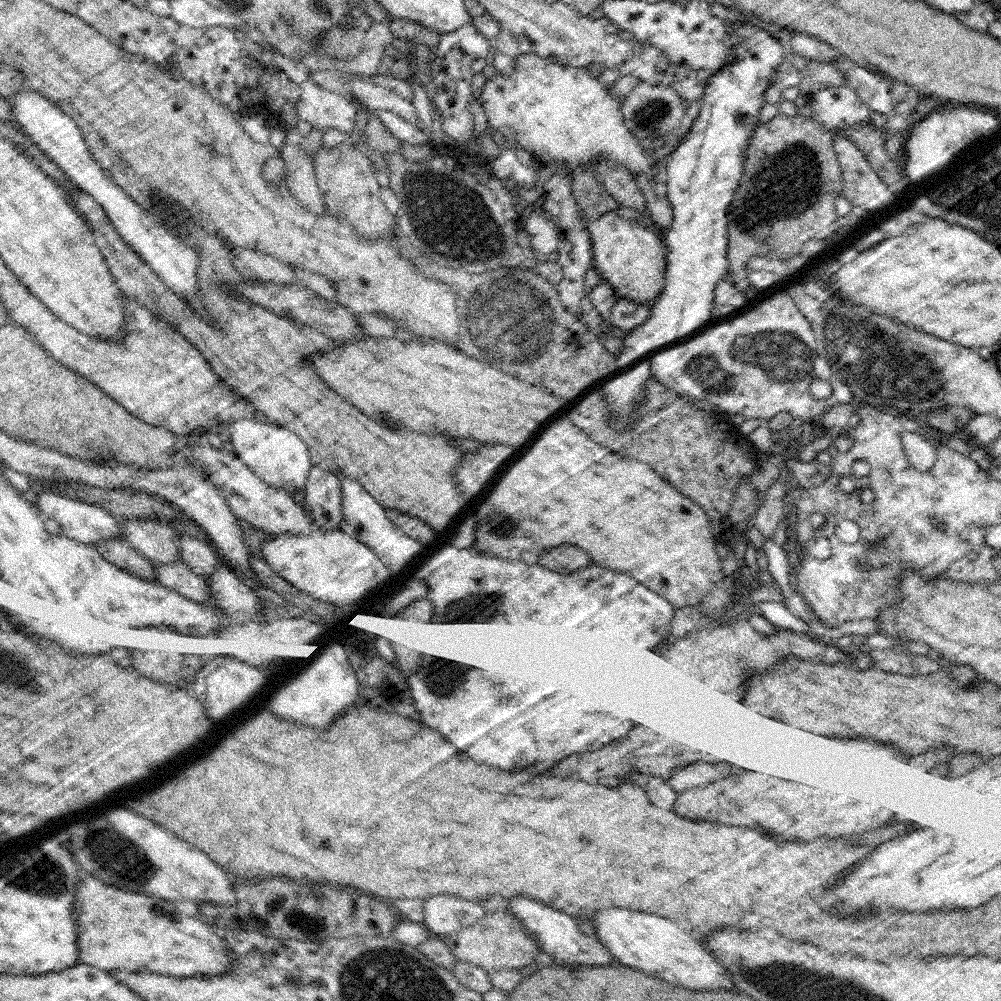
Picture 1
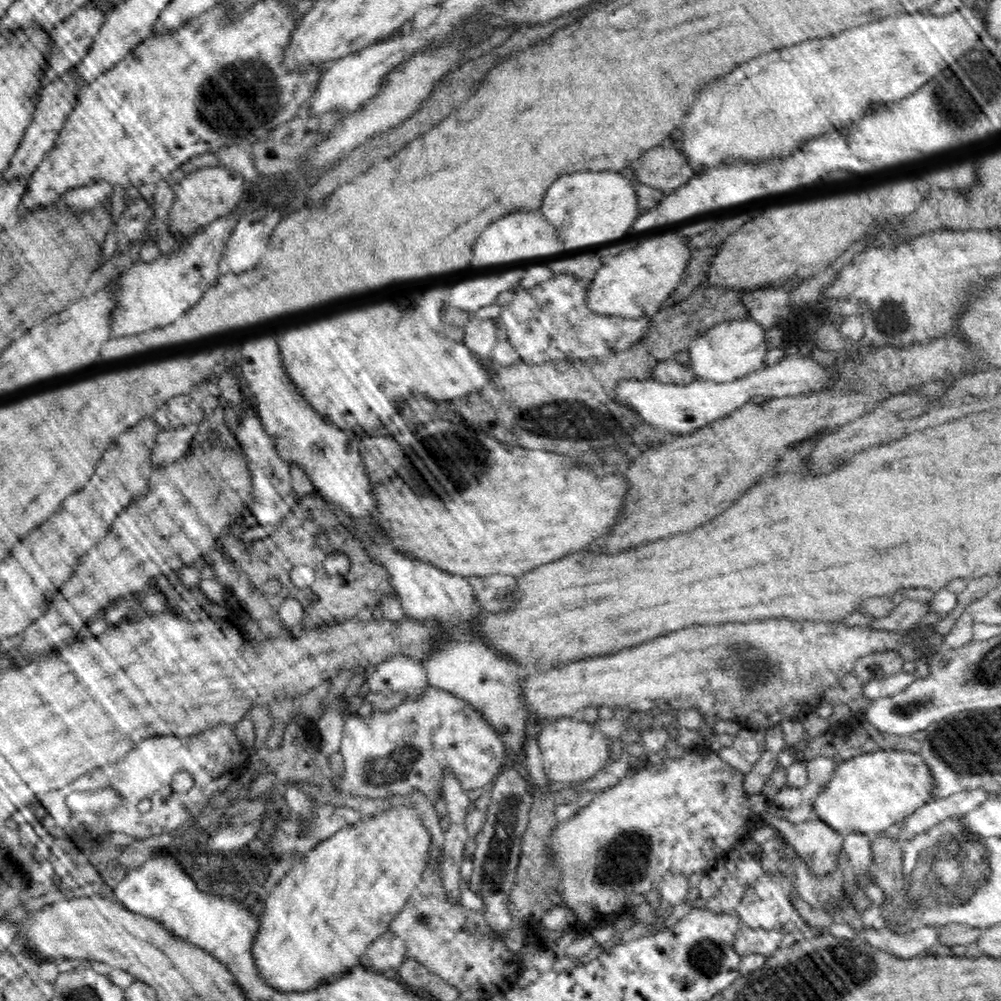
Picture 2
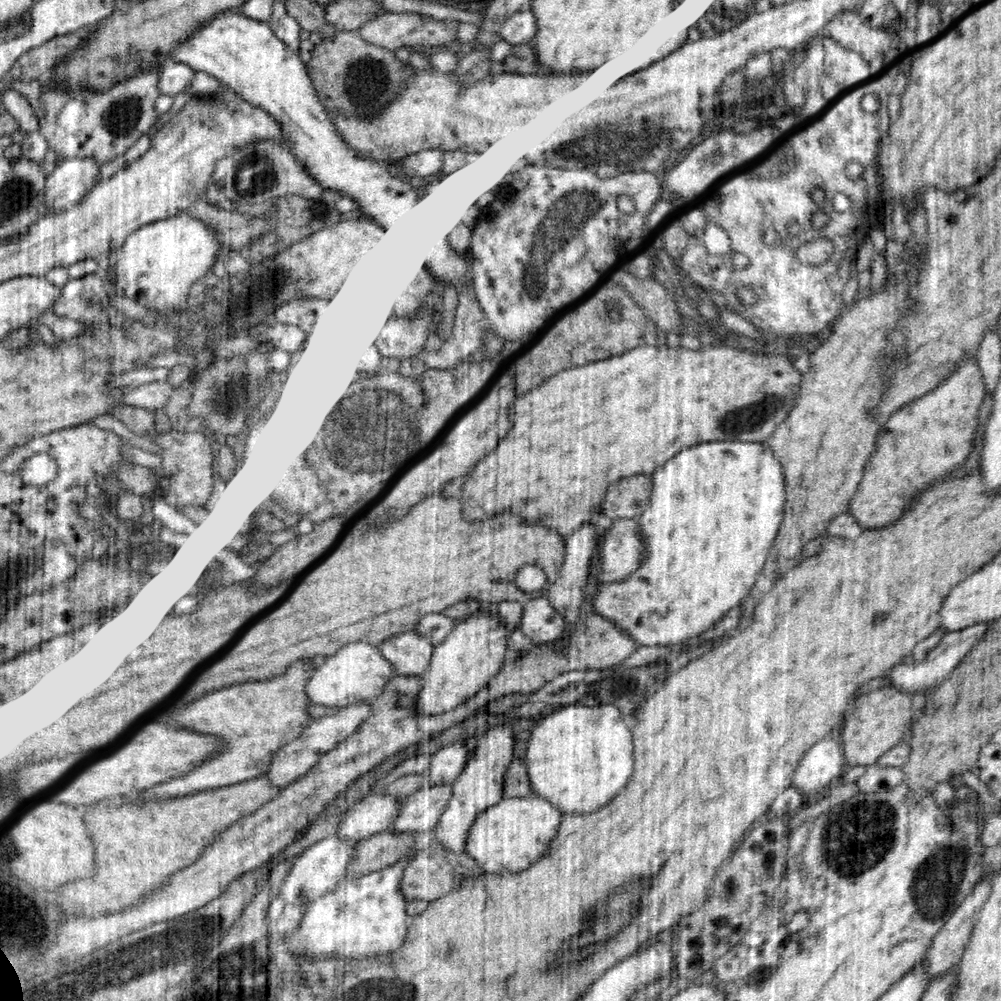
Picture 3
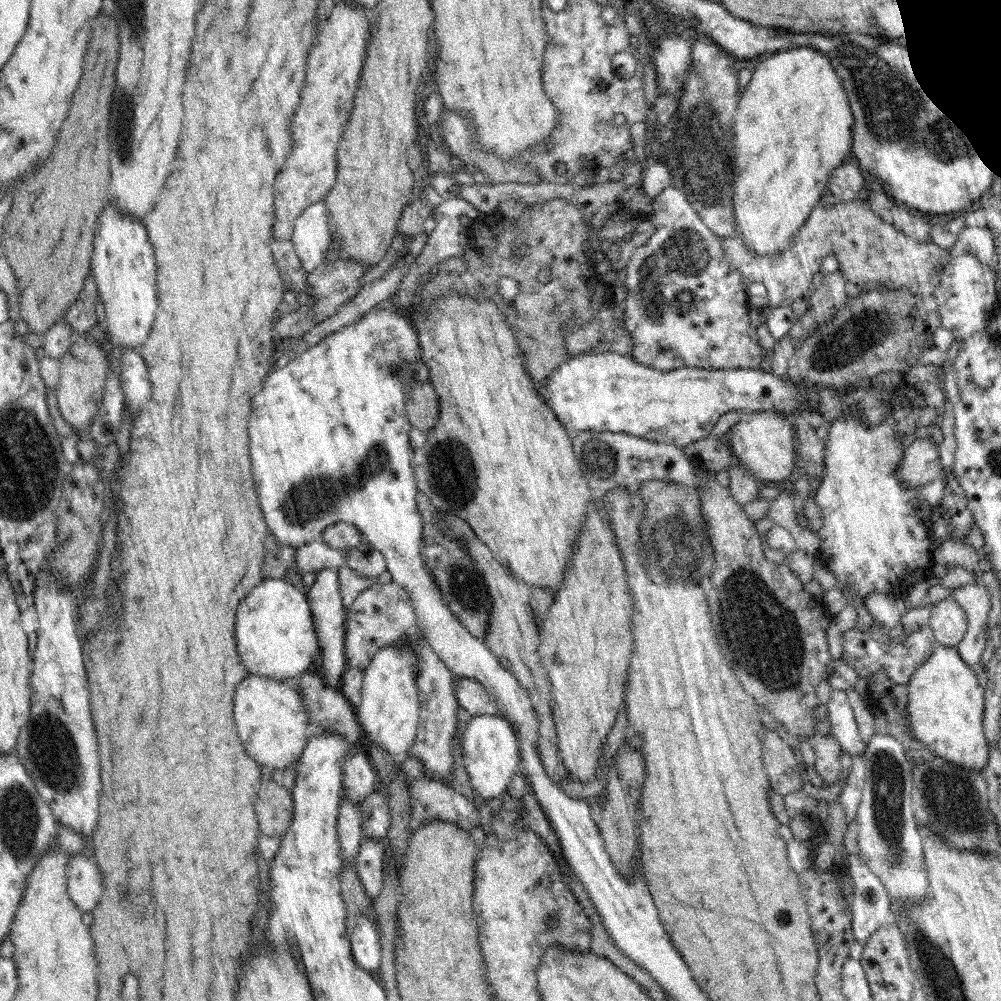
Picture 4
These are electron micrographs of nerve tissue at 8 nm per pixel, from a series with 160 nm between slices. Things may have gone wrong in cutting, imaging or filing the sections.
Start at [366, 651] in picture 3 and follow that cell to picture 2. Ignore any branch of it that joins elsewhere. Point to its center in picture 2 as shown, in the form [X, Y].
[728, 350]

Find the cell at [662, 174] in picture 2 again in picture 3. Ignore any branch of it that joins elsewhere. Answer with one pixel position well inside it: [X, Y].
[430, 874]

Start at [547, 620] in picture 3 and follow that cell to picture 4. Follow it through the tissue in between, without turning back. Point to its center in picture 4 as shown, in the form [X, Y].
[365, 560]

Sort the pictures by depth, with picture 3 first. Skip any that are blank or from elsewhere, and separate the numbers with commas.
3, 1, 4, 2

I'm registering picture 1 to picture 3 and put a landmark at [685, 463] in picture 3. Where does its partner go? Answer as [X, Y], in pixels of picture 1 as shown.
[629, 580]

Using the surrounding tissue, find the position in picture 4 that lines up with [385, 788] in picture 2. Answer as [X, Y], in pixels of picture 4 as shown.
[702, 260]

